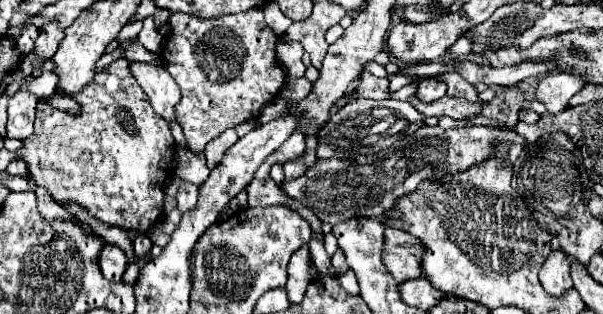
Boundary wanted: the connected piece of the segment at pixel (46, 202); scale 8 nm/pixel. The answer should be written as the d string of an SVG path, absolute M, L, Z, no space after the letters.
M37 187L37 189L35 189L35 195L37 195L39 213L45 215L45 219L63 219L63 221L73 221L73 223L77 223L75 217L69 215L59 203L55 203L55 201L51 199L51 195L49 195L45 189Z

